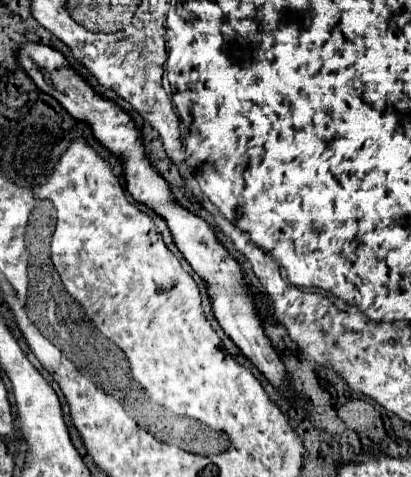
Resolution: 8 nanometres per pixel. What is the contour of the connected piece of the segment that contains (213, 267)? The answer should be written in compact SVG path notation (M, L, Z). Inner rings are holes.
M25 43L19 47L17 61L43 93L49 93L51 97L55 97L75 119L87 121L93 127L95 137L111 153L117 153L123 157L127 191L133 195L135 201L145 203L147 207L151 207L155 213L159 213L167 221L177 249L183 253L183 257L193 267L193 271L197 275L201 275L201 279L207 281L209 297L213 301L213 313L215 313L215 319L221 325L221 329L231 337L231 341L245 353L245 357L251 359L253 365L275 387L287 389L285 387L285 367L279 361L279 355L275 353L275 349L271 347L269 339L263 333L263 325L261 325L261 319L259 319L257 309L253 305L253 299L249 299L249 289L245 289L241 267L237 265L235 259L229 257L225 247L215 239L213 227L209 223L205 223L203 219L195 217L193 213L189 213L187 209L183 209L175 201L175 197L167 189L167 183L163 181L163 177L147 161L145 149L141 145L141 133L135 129L133 119L123 109L119 109L115 103L111 103L99 95L95 97L95 91L69 67L67 59L59 51L43 45L43 43Z

